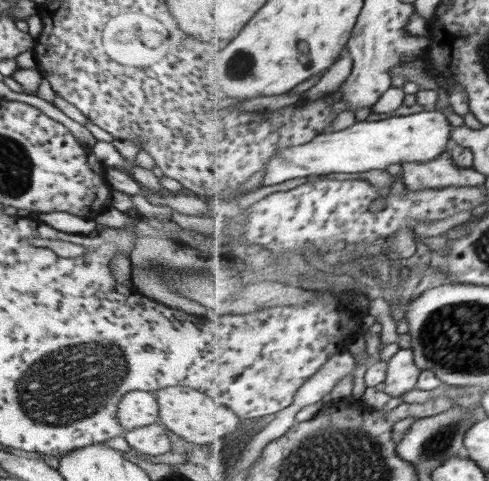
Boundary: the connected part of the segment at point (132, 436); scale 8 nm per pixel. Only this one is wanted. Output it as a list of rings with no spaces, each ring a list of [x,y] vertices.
[[[156,422],[124,433],[126,442],[142,454],[158,456],[168,454],[173,445],[166,434],[166,427]]]

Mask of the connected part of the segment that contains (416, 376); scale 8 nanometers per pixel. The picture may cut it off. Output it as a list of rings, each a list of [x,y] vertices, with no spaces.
[[[401,349],[389,361],[385,391],[392,397],[402,398],[417,388],[423,368],[418,366],[414,349]]]

